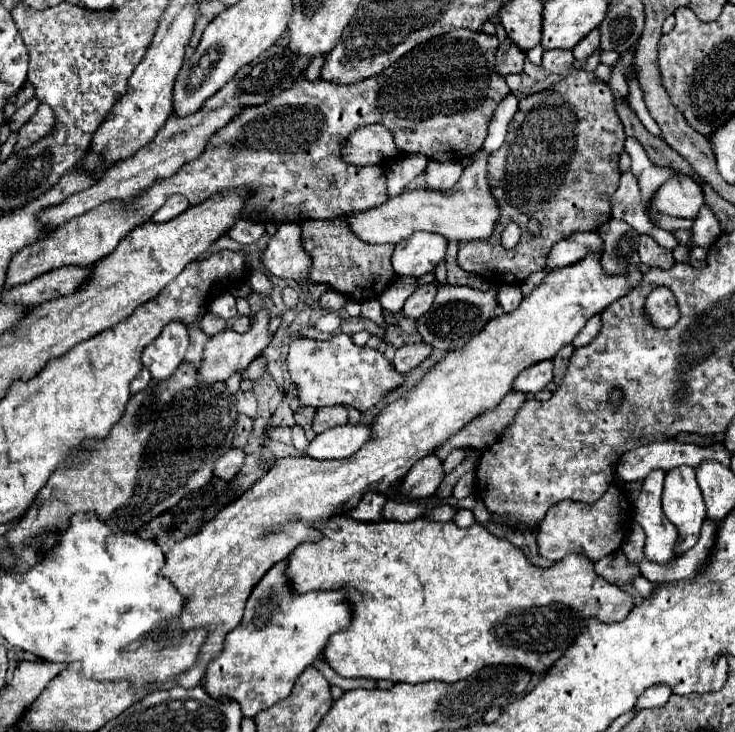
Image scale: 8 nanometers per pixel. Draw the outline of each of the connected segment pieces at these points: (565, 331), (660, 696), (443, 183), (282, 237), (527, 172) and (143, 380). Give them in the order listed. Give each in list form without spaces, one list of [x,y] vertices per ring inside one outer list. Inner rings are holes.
[[[589,253],[581,261],[559,267],[551,271],[527,297],[523,297],[521,305],[513,313],[503,313],[501,317],[491,319],[477,337],[473,337],[467,345],[461,349],[447,353],[425,377],[419,385],[415,385],[409,395],[403,395],[399,401],[387,405],[381,415],[373,423],[373,439],[367,441],[357,453],[353,453],[347,459],[337,459],[337,461],[313,461],[307,455],[299,457],[279,457],[273,461],[269,467],[269,473],[265,473],[253,487],[249,487],[241,497],[231,501],[227,507],[223,507],[211,521],[207,521],[195,535],[189,535],[181,541],[175,543],[175,547],[165,553],[165,565],[161,569],[161,575],[167,577],[173,587],[181,593],[185,605],[181,609],[181,631],[191,631],[191,629],[203,629],[207,633],[203,645],[199,647],[199,657],[197,665],[193,665],[189,671],[171,677],[169,681],[163,683],[163,687],[171,685],[181,685],[185,689],[193,689],[201,683],[205,675],[205,667],[211,659],[215,659],[221,649],[225,635],[233,631],[243,617],[243,609],[247,603],[247,597],[251,595],[253,587],[261,581],[261,577],[279,561],[287,559],[289,553],[305,541],[315,541],[321,539],[321,533],[317,533],[309,523],[311,521],[325,521],[333,515],[341,515],[341,509],[351,509],[357,505],[357,501],[367,493],[367,491],[379,491],[379,493],[389,493],[389,487],[403,479],[407,471],[425,455],[431,455],[441,443],[445,443],[453,433],[463,429],[467,423],[471,423],[475,417],[483,415],[489,409],[495,409],[501,399],[513,391],[513,381],[517,375],[545,359],[553,359],[557,351],[565,345],[569,345],[575,335],[585,327],[585,323],[607,309],[613,301],[621,299],[627,295],[631,289],[635,289],[643,273],[637,269],[637,265],[627,267],[629,273],[619,275],[609,275],[601,267],[601,253]],[[279,527],[281,531],[265,535],[269,529]]]
[[[653,685],[651,689],[647,689],[641,695],[641,699],[637,701],[637,705],[633,709],[635,709],[635,713],[639,713],[641,709],[647,709],[647,707],[659,707],[665,701],[669,701],[669,695],[671,695],[671,689],[667,685]]]
[[[429,161],[427,165],[427,171],[425,171],[425,177],[427,177],[427,185],[429,189],[435,189],[435,191],[447,191],[451,189],[459,177],[463,173],[463,167],[461,163],[439,163],[439,161]]]
[[[281,223],[277,233],[267,241],[267,247],[261,253],[263,267],[281,279],[289,281],[307,281],[311,285],[313,299],[319,299],[327,287],[323,283],[309,281],[309,257],[301,249],[301,227],[295,223]]]
[[[571,69],[571,71],[567,73],[567,77],[561,79],[561,81],[557,81],[553,87],[549,87],[549,89],[545,89],[545,91],[541,91],[541,93],[523,97],[523,99],[519,101],[519,111],[515,113],[515,117],[513,117],[513,121],[511,121],[511,125],[509,125],[509,133],[507,133],[505,143],[501,145],[499,151],[495,151],[495,153],[489,155],[489,163],[487,163],[489,189],[491,189],[493,197],[495,197],[495,201],[497,201],[497,205],[499,205],[501,215],[499,215],[497,225],[495,225],[495,229],[493,229],[493,235],[491,235],[489,239],[481,239],[481,241],[461,241],[461,243],[459,243],[459,255],[457,255],[459,267],[461,267],[463,271],[467,271],[467,273],[483,275],[483,277],[489,279],[489,281],[497,281],[497,283],[521,283],[521,281],[525,281],[531,273],[535,273],[535,271],[539,271],[539,269],[545,267],[545,259],[547,259],[547,253],[549,253],[549,249],[553,247],[553,243],[569,237],[569,235],[575,233],[575,231],[595,231],[599,225],[603,225],[605,221],[609,221],[609,219],[611,219],[611,195],[617,191],[617,187],[619,187],[619,177],[621,177],[619,155],[623,153],[623,143],[625,143],[625,133],[623,133],[623,125],[621,125],[621,121],[619,121],[619,117],[617,117],[617,111],[615,111],[615,103],[613,103],[611,89],[609,89],[607,83],[595,79],[593,73],[585,73],[585,71],[581,71],[581,69]],[[531,219],[539,221],[539,227],[541,227],[541,229],[539,229],[537,235],[531,235],[531,233],[529,233],[529,227],[527,227],[527,225],[529,225]],[[509,221],[515,221],[515,223],[521,227],[523,233],[521,233],[519,243],[517,243],[513,249],[507,251],[507,249],[503,249],[499,235],[501,235],[501,231],[505,229],[505,225],[507,225]]]
[[[143,367],[143,369],[139,371],[139,375],[131,381],[131,393],[137,393],[137,391],[145,389],[145,387],[147,387],[147,383],[149,383],[149,379],[151,379],[151,373]]]

